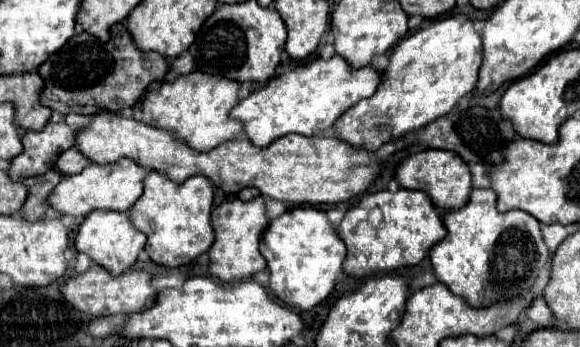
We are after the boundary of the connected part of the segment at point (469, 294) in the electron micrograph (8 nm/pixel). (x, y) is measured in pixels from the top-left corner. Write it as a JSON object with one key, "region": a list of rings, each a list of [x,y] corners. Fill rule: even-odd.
{"region":[[[473,189],[467,205],[443,217],[449,233],[429,253],[437,281],[447,285],[453,295],[463,297],[469,307],[511,301],[531,291],[549,259],[539,221],[519,209],[499,213],[495,201],[497,195],[493,189]]]}

